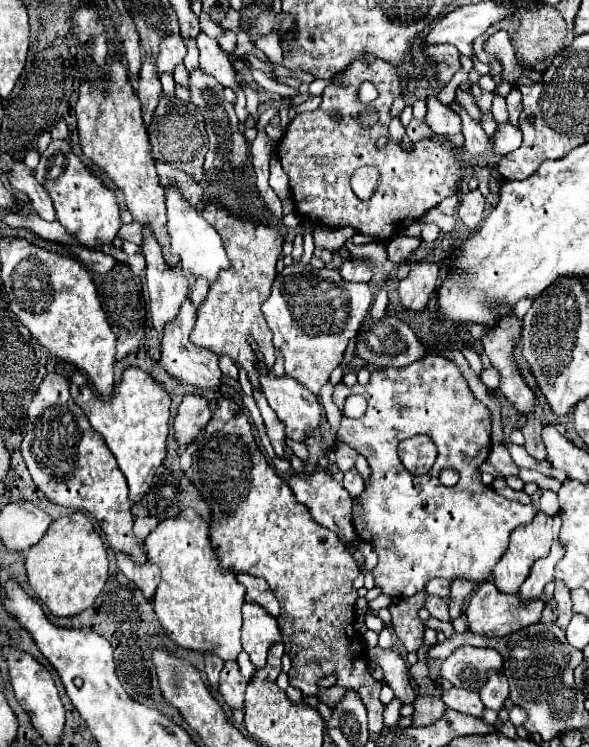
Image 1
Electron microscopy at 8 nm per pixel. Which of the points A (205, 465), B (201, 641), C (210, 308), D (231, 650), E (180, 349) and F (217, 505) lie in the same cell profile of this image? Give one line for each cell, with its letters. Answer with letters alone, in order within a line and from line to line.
A F
B D
C
E

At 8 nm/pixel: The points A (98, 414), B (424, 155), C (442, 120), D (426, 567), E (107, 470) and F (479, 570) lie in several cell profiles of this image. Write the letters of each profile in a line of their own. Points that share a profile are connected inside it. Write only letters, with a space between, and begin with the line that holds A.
A
B
C
D F
E

